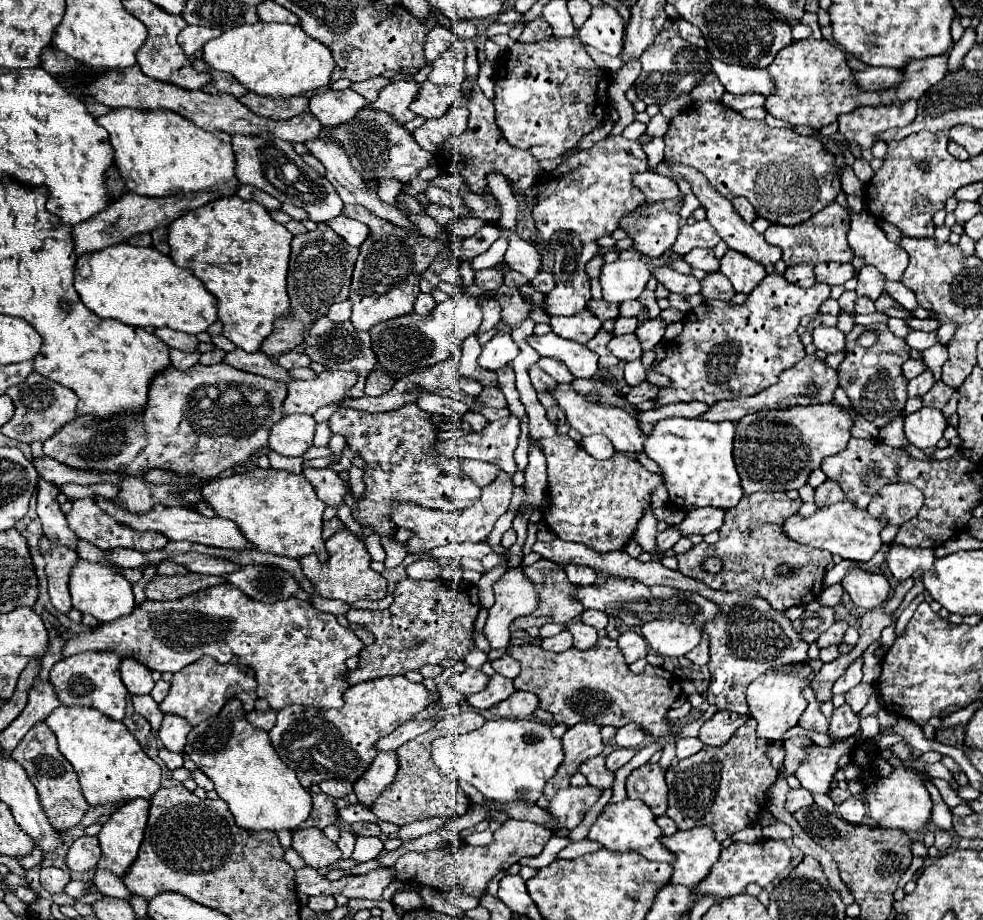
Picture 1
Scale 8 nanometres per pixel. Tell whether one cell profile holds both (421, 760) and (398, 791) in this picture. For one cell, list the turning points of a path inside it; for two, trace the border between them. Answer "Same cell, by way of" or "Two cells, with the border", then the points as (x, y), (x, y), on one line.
Same cell, by way of (410, 776)

